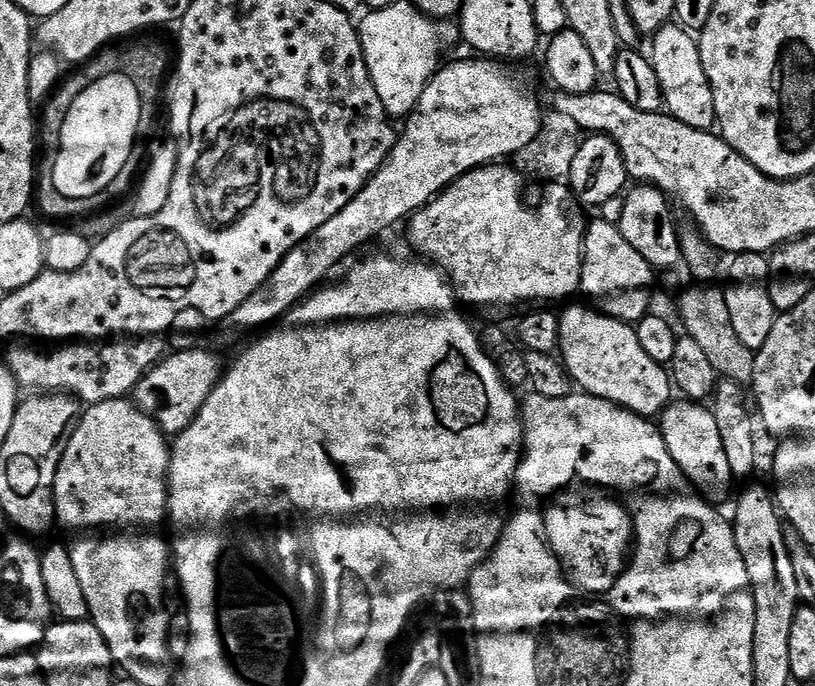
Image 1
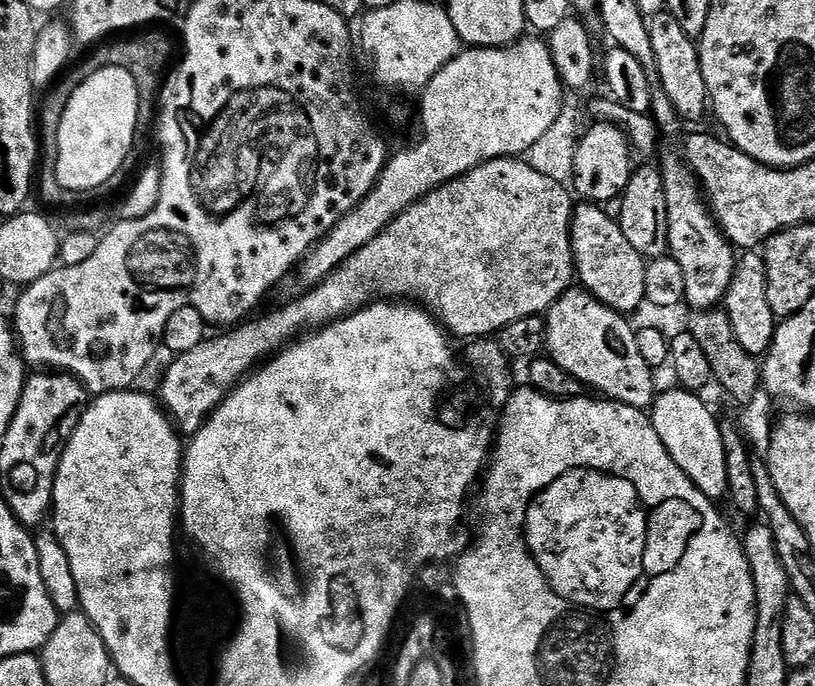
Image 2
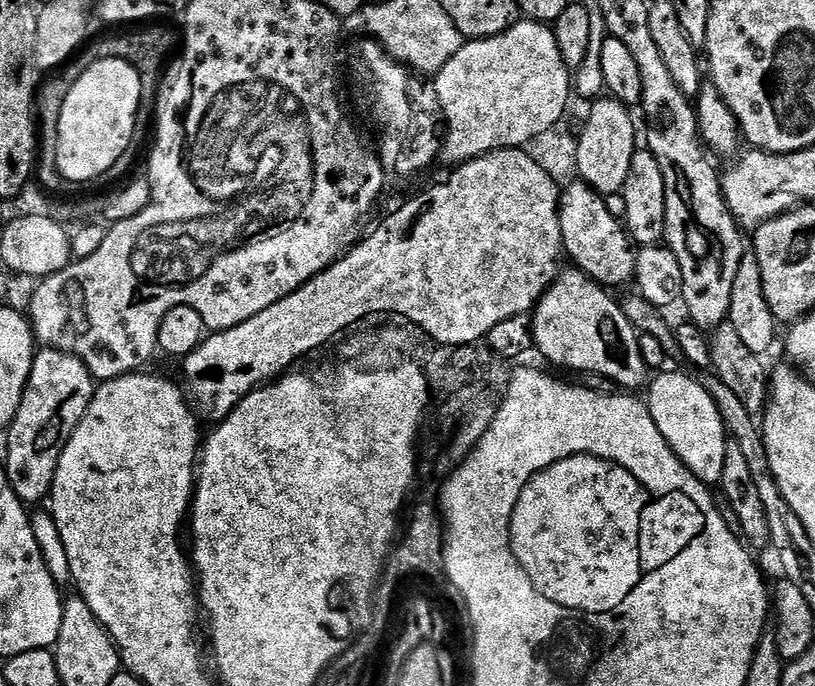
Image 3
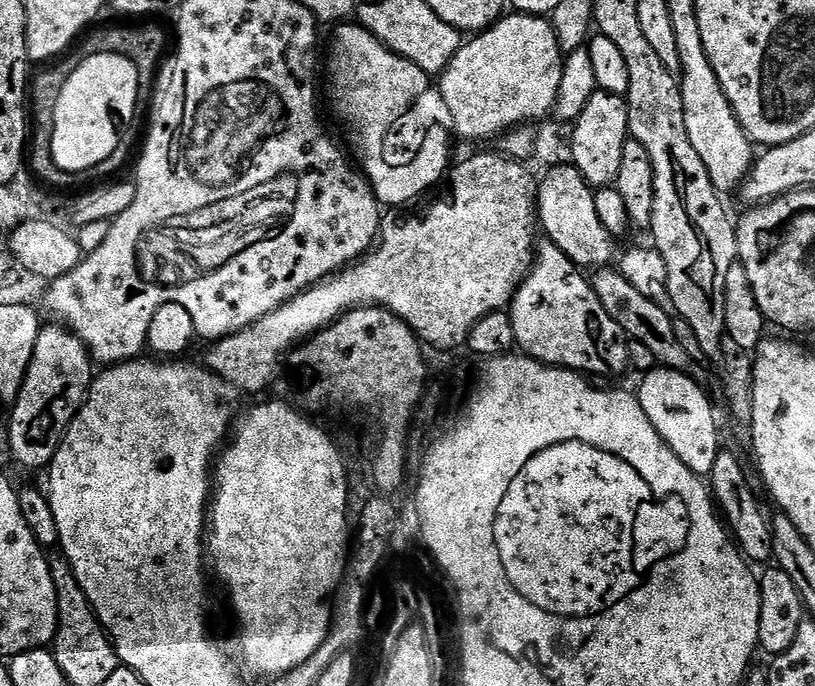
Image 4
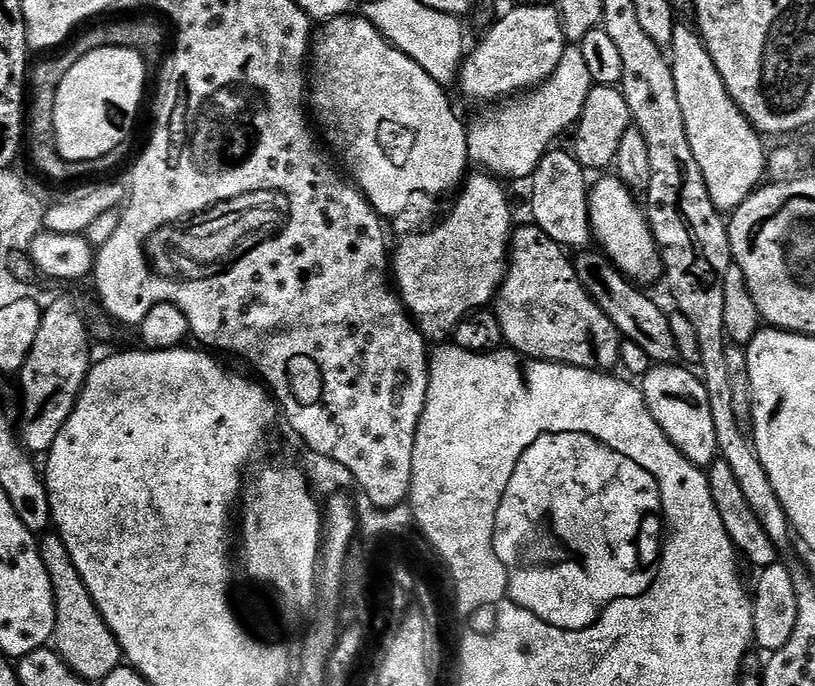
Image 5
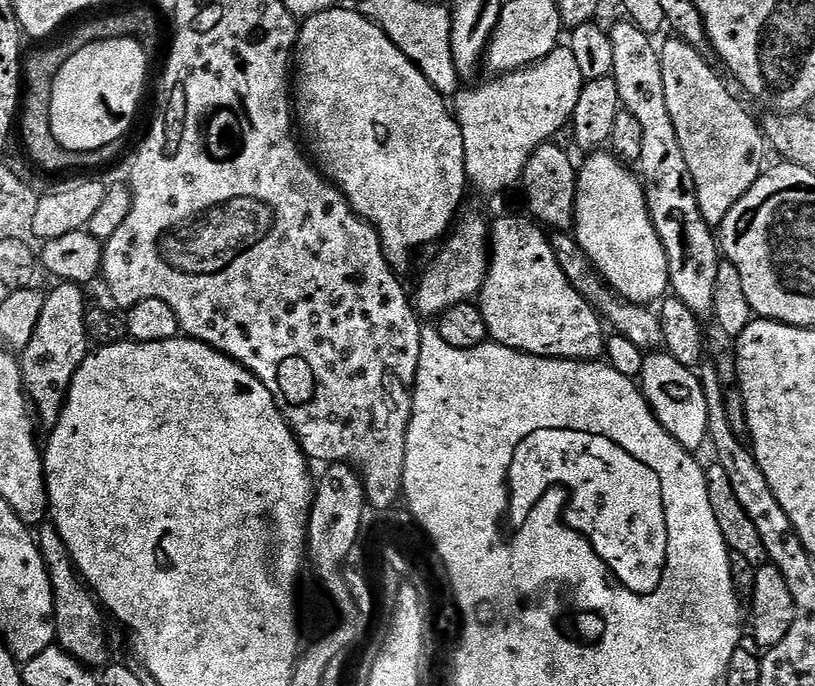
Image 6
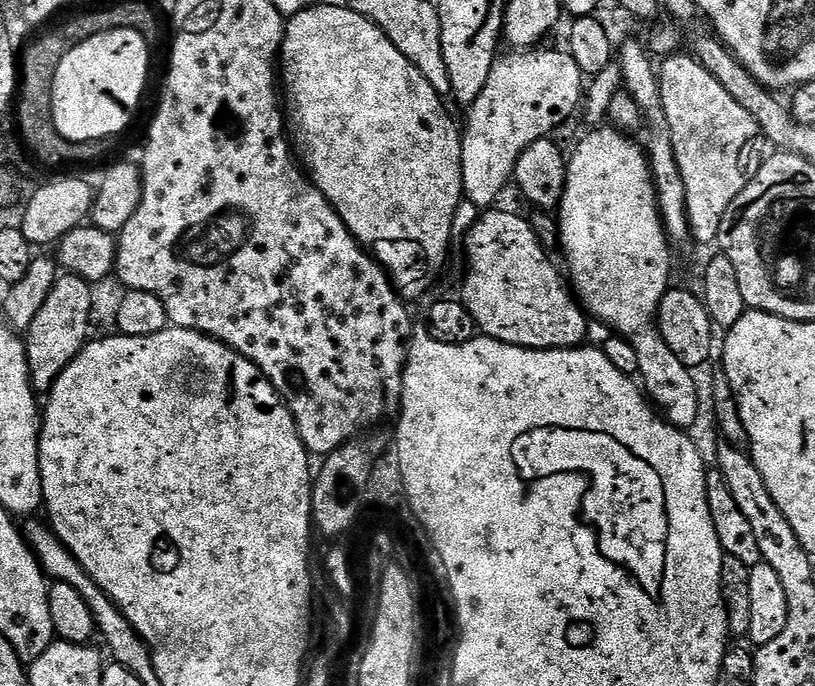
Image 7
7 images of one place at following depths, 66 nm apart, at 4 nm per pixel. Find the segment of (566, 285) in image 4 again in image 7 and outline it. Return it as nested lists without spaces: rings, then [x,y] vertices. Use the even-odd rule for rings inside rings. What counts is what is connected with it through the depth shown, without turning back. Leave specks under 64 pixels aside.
[[[496,211],[480,214],[464,240],[468,273],[464,276],[462,299],[477,329],[492,340],[519,348],[581,347],[587,341],[584,339],[590,320],[570,295],[562,272],[560,277],[552,265],[553,257],[523,215]]]

